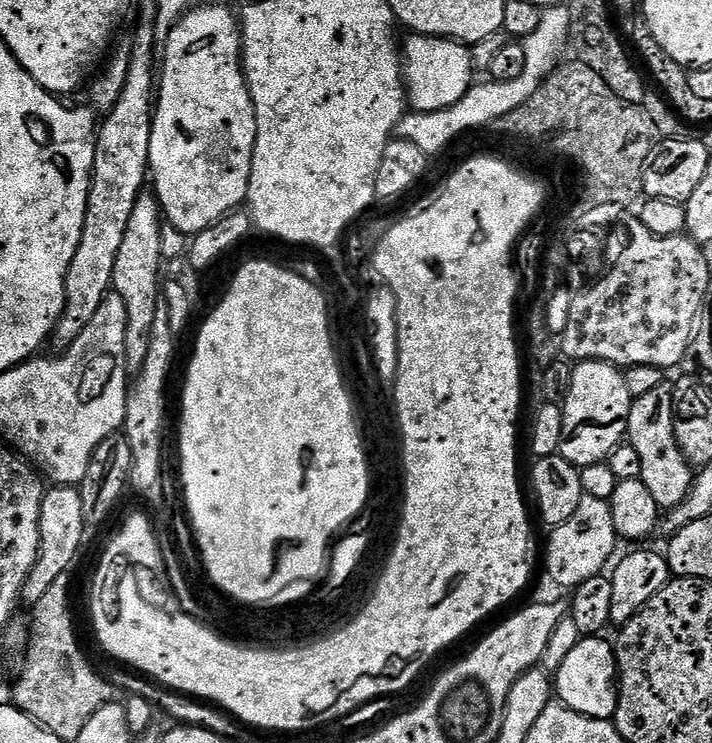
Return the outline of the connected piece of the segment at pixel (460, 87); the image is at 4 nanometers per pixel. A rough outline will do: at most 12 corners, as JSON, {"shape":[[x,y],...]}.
{"shape":[[412,34],[402,44],[406,100],[417,112],[473,87],[469,45]]}

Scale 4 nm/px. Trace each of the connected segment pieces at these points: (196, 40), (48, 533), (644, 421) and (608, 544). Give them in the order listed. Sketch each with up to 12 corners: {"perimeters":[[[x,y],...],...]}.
{"perimeters":[[[193,7],[162,44],[148,167],[197,234],[247,201],[242,25]],[[79,491],[44,493],[40,549],[22,600],[33,606],[69,571],[84,540]],[[667,383],[633,399],[626,440],[662,510],[694,468],[676,441]],[[584,496],[551,529],[548,576],[575,590],[618,545],[611,503]]]}

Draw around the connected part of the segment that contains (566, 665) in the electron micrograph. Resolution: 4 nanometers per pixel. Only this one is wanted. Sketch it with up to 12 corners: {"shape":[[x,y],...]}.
{"shape":[[583,637],[554,673],[559,703],[612,720],[615,647]]}

